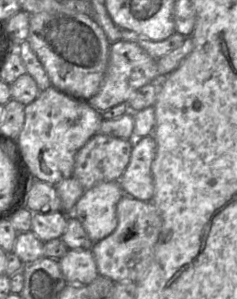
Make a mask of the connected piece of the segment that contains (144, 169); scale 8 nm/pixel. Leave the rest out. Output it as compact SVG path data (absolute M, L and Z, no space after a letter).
M153 135L134 138L130 161L118 181L124 194L142 201L151 201L154 196L154 182L151 165L157 151Z

